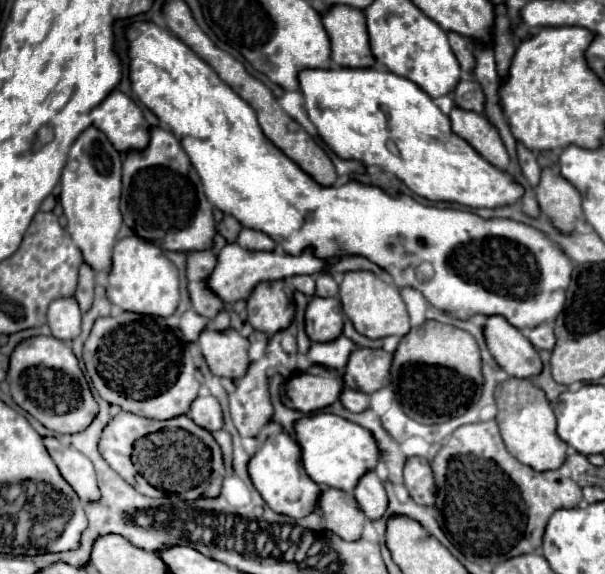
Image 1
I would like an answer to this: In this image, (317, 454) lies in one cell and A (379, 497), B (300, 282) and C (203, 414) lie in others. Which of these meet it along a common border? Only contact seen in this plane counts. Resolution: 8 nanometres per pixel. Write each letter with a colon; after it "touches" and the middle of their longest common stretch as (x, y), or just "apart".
A: touches (361, 476)
B: apart
C: apart

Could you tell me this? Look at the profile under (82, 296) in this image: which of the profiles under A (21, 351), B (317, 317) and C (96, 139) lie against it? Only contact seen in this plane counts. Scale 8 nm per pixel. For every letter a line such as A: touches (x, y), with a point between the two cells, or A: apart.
A: apart
B: apart
C: touches (91, 266)

